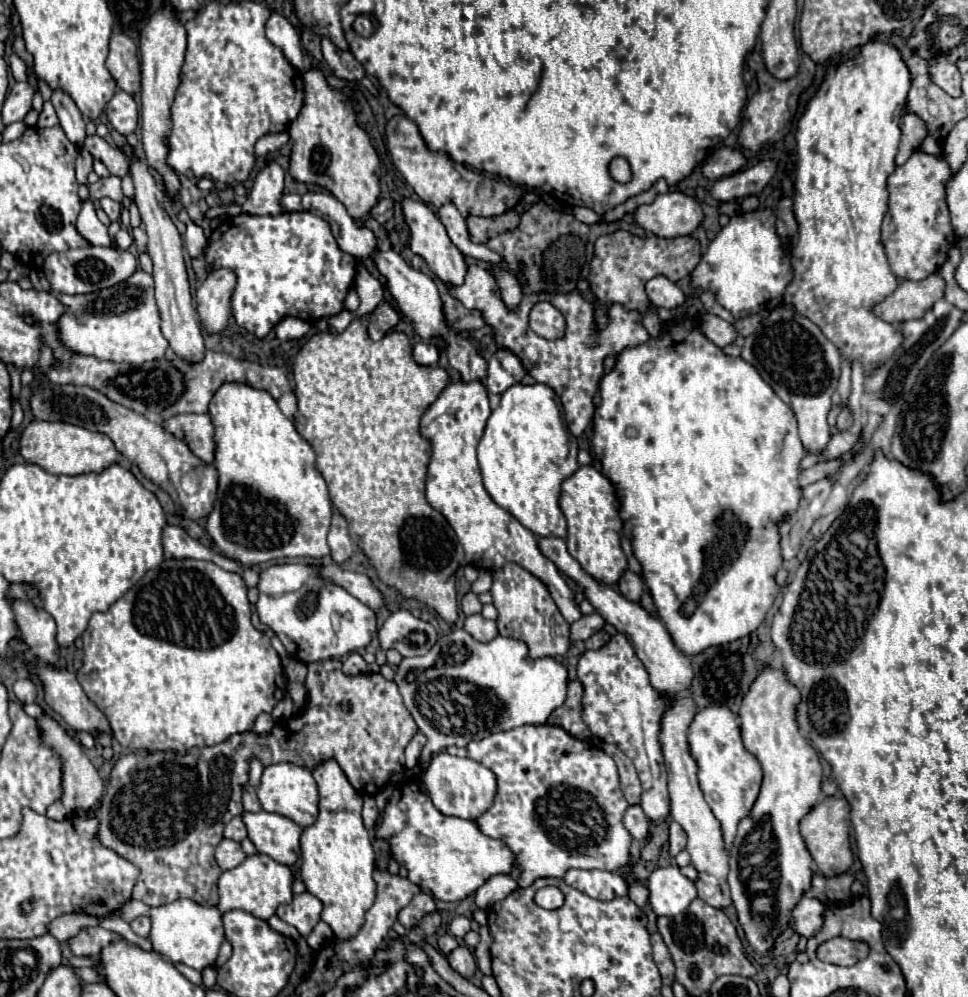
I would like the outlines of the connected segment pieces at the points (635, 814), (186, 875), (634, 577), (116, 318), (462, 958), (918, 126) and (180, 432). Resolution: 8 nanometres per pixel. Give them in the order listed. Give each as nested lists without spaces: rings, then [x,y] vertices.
[[[638,804],[628,806],[628,810],[624,812],[624,826],[632,834],[634,840],[646,840],[648,838],[650,820],[642,812],[642,806],[638,806]]]
[[[322,660],[322,662],[312,662],[308,664],[308,676],[306,676],[306,690],[308,690],[308,700],[306,700],[306,706],[304,710],[300,710],[298,714],[292,714],[288,718],[282,718],[274,724],[274,728],[270,732],[264,732],[264,734],[256,734],[252,730],[248,732],[240,732],[240,734],[234,734],[230,736],[228,740],[216,744],[216,746],[202,746],[202,748],[190,748],[186,754],[180,754],[180,752],[174,752],[174,750],[166,750],[166,752],[148,752],[148,754],[126,754],[126,756],[120,756],[110,772],[110,780],[108,780],[108,786],[106,786],[106,794],[104,794],[104,804],[100,806],[100,830],[98,830],[98,836],[100,836],[100,842],[112,850],[116,850],[122,858],[126,858],[128,862],[134,862],[138,868],[140,868],[140,878],[134,886],[134,892],[132,892],[132,898],[134,900],[142,900],[144,904],[148,906],[162,906],[162,904],[168,904],[168,902],[174,902],[178,898],[190,898],[198,904],[204,904],[204,906],[216,906],[218,904],[218,878],[222,874],[220,866],[216,864],[216,858],[214,858],[214,848],[218,846],[218,842],[222,840],[222,832],[224,832],[224,826],[234,818],[234,816],[240,816],[244,812],[242,808],[242,788],[246,786],[248,782],[248,772],[250,772],[250,760],[252,758],[258,758],[262,762],[262,766],[270,766],[270,764],[278,764],[278,762],[292,762],[292,764],[300,764],[300,766],[306,766],[310,770],[314,770],[316,766],[320,766],[322,762],[326,760],[336,760],[338,766],[342,768],[342,772],[346,774],[348,782],[356,788],[358,794],[362,796],[374,796],[378,794],[386,782],[390,780],[390,776],[394,772],[400,772],[404,770],[404,746],[412,740],[412,736],[418,732],[418,726],[416,722],[412,720],[410,712],[406,710],[404,702],[402,702],[402,696],[398,692],[398,686],[390,680],[386,680],[382,674],[356,674],[356,676],[348,676],[342,672],[342,660]]]
[[[626,570],[618,582],[618,588],[620,588],[620,594],[630,600],[630,602],[638,602],[640,596],[642,596],[642,590],[644,590],[644,582],[638,574]]]
[[[136,270],[126,282],[120,282],[118,286],[92,292],[92,294],[56,294],[62,304],[66,304],[66,312],[62,314],[58,326],[60,326],[60,340],[78,354],[90,354],[100,360],[112,360],[112,362],[148,362],[154,358],[164,358],[168,340],[160,332],[160,314],[154,300],[154,280],[144,270]]]
[[[458,946],[456,950],[452,950],[452,952],[448,954],[448,962],[450,962],[450,966],[452,966],[456,972],[460,972],[464,978],[470,978],[470,976],[474,974],[474,970],[476,970],[476,960],[474,960],[472,952],[470,952],[466,946]]]
[[[904,114],[902,122],[900,122],[900,130],[902,130],[902,140],[900,140],[898,156],[896,156],[898,166],[902,162],[906,162],[914,150],[918,150],[918,146],[922,144],[922,140],[928,134],[926,124],[916,114]]]
[[[180,414],[166,420],[164,426],[176,438],[182,438],[202,462],[214,462],[214,424],[208,414]]]

